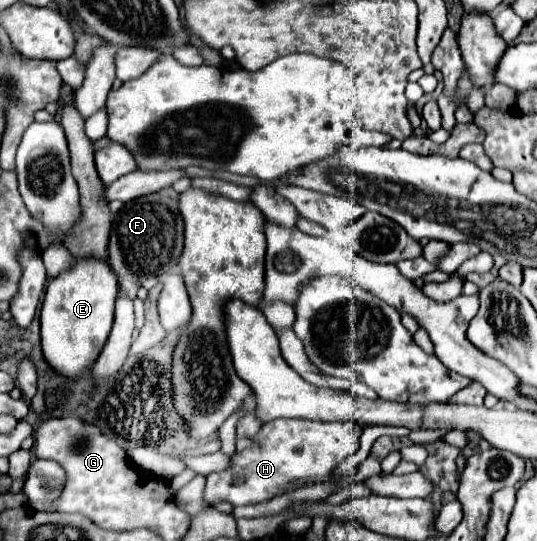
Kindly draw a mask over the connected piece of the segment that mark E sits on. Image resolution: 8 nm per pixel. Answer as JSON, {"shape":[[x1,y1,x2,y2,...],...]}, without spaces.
{"shape":[[76,258,70,270,48,282,40,314,42,352,56,372,78,378,98,358,112,330,116,284,116,274,104,258]]}

